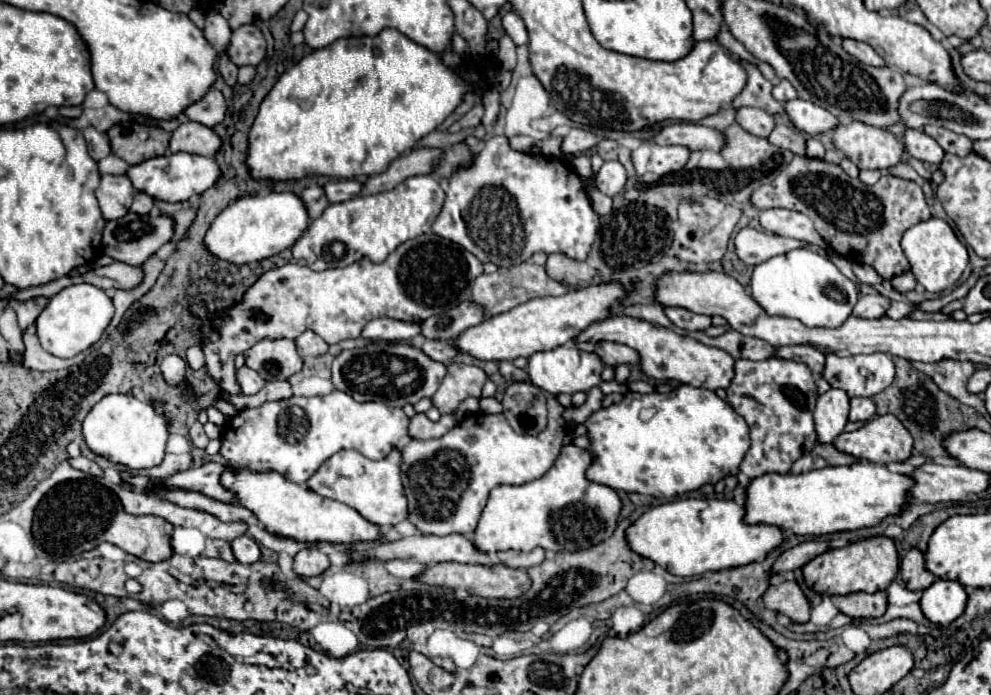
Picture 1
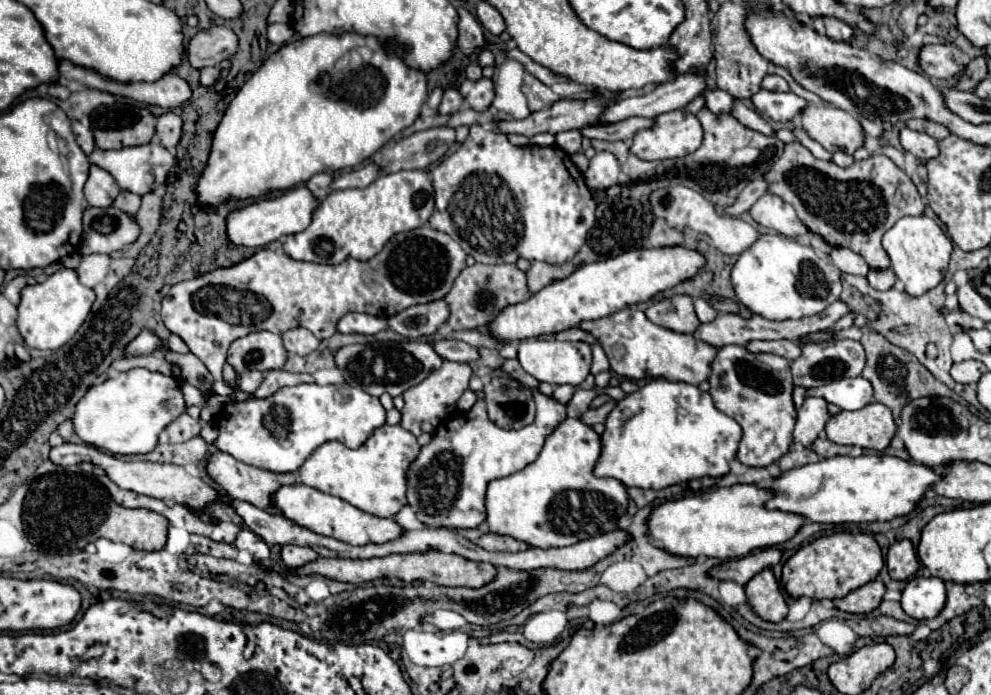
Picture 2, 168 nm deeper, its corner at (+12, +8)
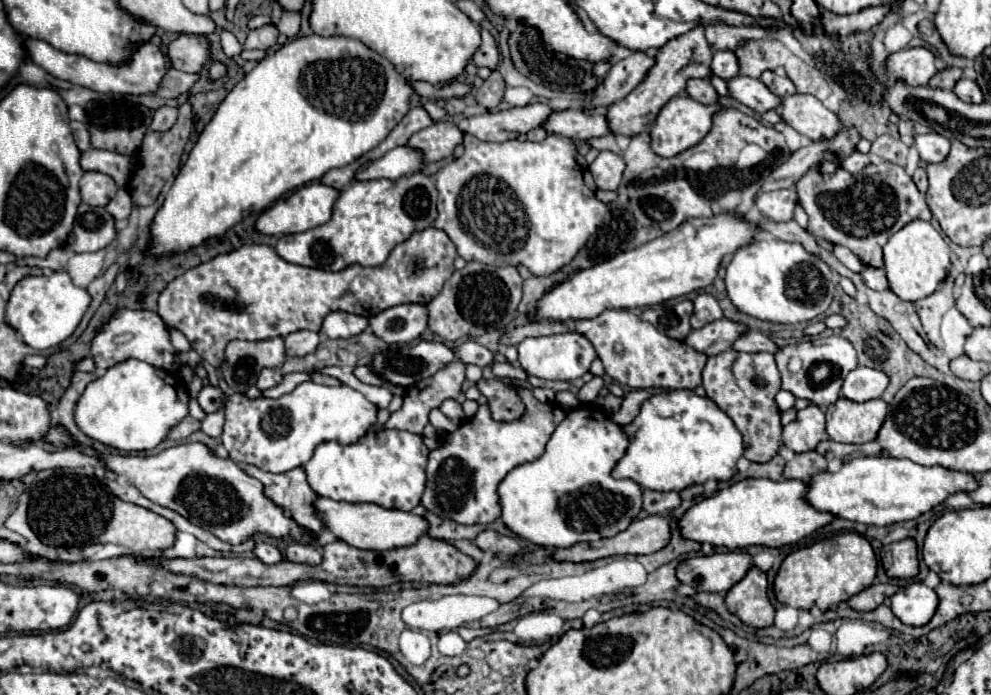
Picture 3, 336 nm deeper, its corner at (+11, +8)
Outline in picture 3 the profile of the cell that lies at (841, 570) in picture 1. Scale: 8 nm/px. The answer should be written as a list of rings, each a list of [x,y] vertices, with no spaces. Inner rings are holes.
[[[840,533],[832,539],[824,539],[790,553],[782,561],[774,579],[774,595],[780,603],[796,609],[810,611],[816,605],[820,611],[828,611],[830,607],[868,589],[876,577],[876,567],[876,555],[866,537],[858,533]]]

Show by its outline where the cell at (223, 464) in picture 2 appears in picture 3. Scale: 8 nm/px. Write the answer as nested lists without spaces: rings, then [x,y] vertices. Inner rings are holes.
[[[248,465],[246,471],[252,477],[260,479],[266,495],[274,503],[280,503],[284,511],[288,511],[288,515],[292,515],[300,525],[312,529],[318,535],[326,531],[324,523],[316,517],[316,511],[314,511],[314,501],[318,499],[318,495],[308,485],[306,473],[302,467],[296,467],[286,473],[278,473],[278,475],[262,471],[254,465]]]

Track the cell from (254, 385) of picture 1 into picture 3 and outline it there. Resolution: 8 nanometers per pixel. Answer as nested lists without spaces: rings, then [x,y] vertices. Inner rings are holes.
[[[264,369],[258,377],[256,387],[264,391],[264,389],[270,389],[270,387],[276,387],[280,381],[282,381],[282,375],[276,369]]]

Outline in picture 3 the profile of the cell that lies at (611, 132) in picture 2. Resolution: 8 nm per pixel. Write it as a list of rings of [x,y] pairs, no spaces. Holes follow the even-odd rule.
[[[552,111],[542,123],[542,129],[546,129],[546,133],[558,133],[570,139],[588,139],[610,133],[606,117],[586,117],[574,111]]]

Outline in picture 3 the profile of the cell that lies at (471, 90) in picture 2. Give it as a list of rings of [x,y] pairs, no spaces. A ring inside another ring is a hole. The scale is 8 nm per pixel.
[[[494,71],[484,83],[482,87],[476,91],[476,101],[480,105],[484,105],[486,109],[494,109],[500,101],[502,101],[502,95],[504,95],[504,79],[498,71]]]

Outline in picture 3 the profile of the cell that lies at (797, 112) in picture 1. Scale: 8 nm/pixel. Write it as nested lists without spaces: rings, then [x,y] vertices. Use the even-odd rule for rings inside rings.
[[[736,75],[736,77],[728,79],[726,85],[728,85],[730,95],[736,101],[748,105],[756,113],[764,113],[764,111],[774,109],[774,107],[780,105],[780,97],[772,95],[768,91],[768,87],[764,87],[764,83],[758,81],[758,79],[744,77],[744,75]]]

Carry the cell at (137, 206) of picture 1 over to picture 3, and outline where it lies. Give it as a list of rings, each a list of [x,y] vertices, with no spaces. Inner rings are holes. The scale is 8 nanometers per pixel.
[[[118,189],[118,193],[106,205],[106,211],[114,219],[128,219],[128,215],[132,211],[132,197],[128,195],[128,191],[126,189]]]

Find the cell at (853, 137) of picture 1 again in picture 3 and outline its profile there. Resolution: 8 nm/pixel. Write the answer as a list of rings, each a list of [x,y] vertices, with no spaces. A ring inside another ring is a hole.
[[[796,93],[782,97],[780,117],[810,141],[832,139],[832,135],[836,135],[836,131],[842,127],[838,117],[828,111],[814,95]]]

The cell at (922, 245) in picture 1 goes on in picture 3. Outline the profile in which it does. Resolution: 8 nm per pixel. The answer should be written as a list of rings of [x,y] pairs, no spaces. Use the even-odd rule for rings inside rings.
[[[912,221],[894,233],[884,245],[884,271],[890,289],[902,301],[918,301],[936,291],[950,271],[950,247],[928,221]]]

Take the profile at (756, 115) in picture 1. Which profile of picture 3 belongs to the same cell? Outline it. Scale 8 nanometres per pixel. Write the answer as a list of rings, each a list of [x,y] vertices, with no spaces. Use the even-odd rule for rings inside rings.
[[[688,79],[686,93],[692,99],[700,101],[700,103],[714,103],[714,101],[718,101],[716,89],[708,81],[704,81],[704,79]]]

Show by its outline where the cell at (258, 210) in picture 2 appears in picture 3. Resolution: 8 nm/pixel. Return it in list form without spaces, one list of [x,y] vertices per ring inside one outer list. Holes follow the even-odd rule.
[[[310,183],[300,187],[298,191],[278,199],[270,209],[266,209],[258,221],[256,221],[256,229],[260,233],[266,235],[288,235],[288,233],[300,233],[300,231],[308,231],[312,227],[318,227],[322,223],[326,223],[332,217],[332,207],[334,201],[338,199],[338,191],[334,187],[328,187],[324,183]]]

